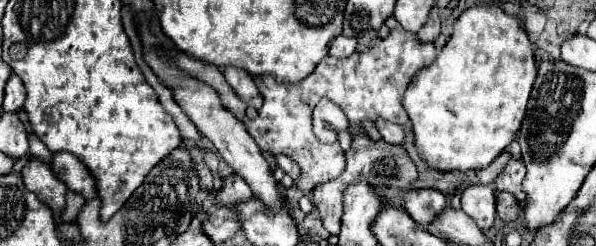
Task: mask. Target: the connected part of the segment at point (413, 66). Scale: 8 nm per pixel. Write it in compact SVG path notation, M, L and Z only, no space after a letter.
M396 28L390 30L390 36L382 40L380 46L368 52L354 52L346 60L326 56L308 78L296 84L278 84L272 76L256 76L254 80L260 94L264 96L264 106L258 110L256 118L244 118L242 122L264 152L288 154L294 158L302 168L302 176L296 186L300 190L312 190L318 184L338 178L346 170L342 148L336 148L336 144L322 144L312 134L312 110L318 100L328 98L336 102L346 114L352 134L366 134L362 128L362 122L366 120L374 124L378 120L386 120L402 126L408 120L408 114L402 106L406 86L418 70L428 68L434 60L434 44L422 44L418 38L414 38L414 34Z

